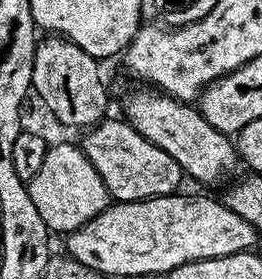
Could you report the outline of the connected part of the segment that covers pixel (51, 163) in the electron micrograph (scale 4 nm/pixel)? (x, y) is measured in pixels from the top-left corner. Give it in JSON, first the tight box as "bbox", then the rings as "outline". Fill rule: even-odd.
{"bbox":[27,142,111,236],"outline":[[[61,142],[58,146],[50,145],[39,173],[27,185],[35,209],[39,212],[39,216],[43,216],[43,224],[47,224],[50,232],[57,233],[58,230],[61,236],[67,236],[72,230],[87,224],[111,204],[107,188],[99,172],[95,172],[95,164],[91,164],[85,151],[74,143],[73,146],[69,142]]]}

